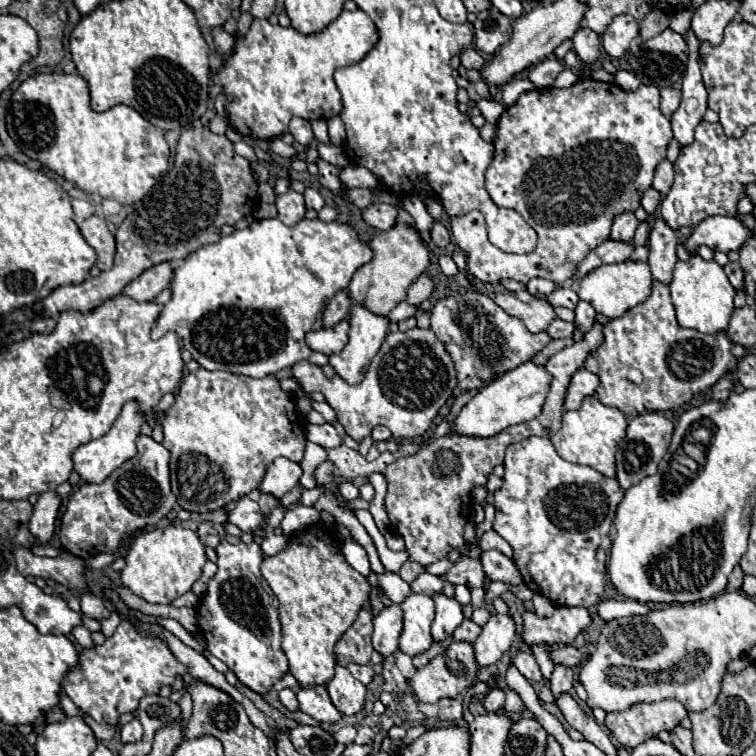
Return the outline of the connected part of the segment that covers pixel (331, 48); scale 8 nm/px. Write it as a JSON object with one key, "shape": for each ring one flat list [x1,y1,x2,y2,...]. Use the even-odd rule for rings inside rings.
{"shape":[[342,10,342,14,330,22,324,30,316,34,300,34,296,28,270,24,266,18,254,18,250,30,244,36,234,38,234,46,222,58,218,52,218,64,212,68,212,82,222,88,222,94,228,100,228,126,234,128,242,136,250,136,254,140,272,140,288,132,288,122,292,116,300,116,306,120,314,118,332,118,338,116,344,104,340,102,340,92,334,84,334,70,342,66,350,66,358,62,366,52,376,44,376,26,362,10]]}

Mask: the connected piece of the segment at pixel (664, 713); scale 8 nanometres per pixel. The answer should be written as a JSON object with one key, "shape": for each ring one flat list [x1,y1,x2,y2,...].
{"shape":[[662,700,652,704,636,704,624,712,608,712,606,726,612,736,628,750,640,746,662,730,672,730,688,716,688,710,676,700]]}

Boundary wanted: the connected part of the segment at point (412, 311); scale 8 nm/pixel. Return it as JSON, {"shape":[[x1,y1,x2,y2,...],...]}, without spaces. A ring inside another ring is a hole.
{"shape":[[402,300,402,302,398,302,398,304,392,308,392,312,388,314,388,318,390,318,390,322,400,322,400,320,406,320,406,318,410,318,410,316,416,316,416,312,418,312,416,306,412,306,412,304,408,304,406,300]]}

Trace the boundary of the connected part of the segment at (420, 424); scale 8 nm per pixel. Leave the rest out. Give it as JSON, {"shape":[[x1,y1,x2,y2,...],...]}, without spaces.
{"shape":[[412,328,408,332,390,332,372,358,372,364,360,384,348,384,338,374,328,378,320,366,308,360,292,366,294,376,300,380,304,392,322,392,326,402,334,408,338,422,346,434,362,442,376,426,386,426,394,438,420,438,436,418,438,410,454,394,458,386,454,362,432,330]]}

